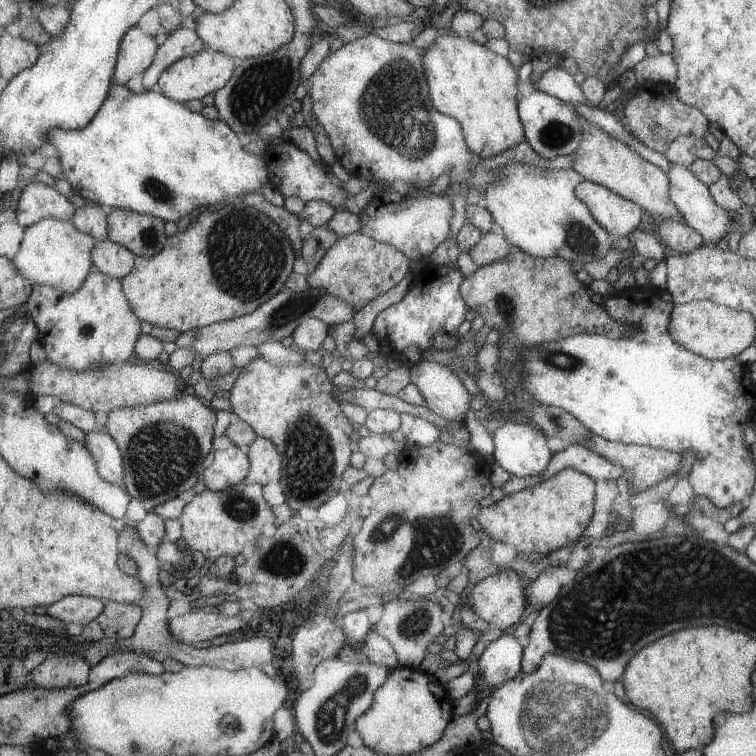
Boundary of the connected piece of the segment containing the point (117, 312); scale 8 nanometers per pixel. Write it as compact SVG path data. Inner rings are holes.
M99 270L89 274L73 294L49 284L33 283L25 308L37 328L37 341L45 349L46 360L61 368L89 370L101 364L123 365L139 337L139 320L128 306L120 279Z

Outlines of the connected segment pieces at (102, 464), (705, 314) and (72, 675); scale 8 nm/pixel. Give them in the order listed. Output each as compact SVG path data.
M105 430L89 432L83 444L96 460L96 470L100 478L121 486L124 460L113 438Z
M703 299L673 304L667 329L673 342L685 347L685 350L706 359L721 360L736 357L741 350L752 344L754 321L749 313Z
M47 654L44 660L30 670L29 677L35 687L42 689L60 689L85 684L90 669L86 660L79 656L61 656Z

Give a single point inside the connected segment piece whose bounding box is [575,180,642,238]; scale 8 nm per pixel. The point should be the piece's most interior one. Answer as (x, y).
(618, 216)

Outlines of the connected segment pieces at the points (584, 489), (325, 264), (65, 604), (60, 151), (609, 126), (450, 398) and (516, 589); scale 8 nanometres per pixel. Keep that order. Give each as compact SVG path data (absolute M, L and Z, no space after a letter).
M572 468L561 469L548 480L542 480L535 486L514 493L507 493L495 504L479 507L475 515L476 520L490 538L513 545L519 556L527 556L529 553L541 557L548 556L551 550L561 548L565 544L571 545L581 538L580 534L591 521L595 510L595 486L596 481L590 476Z
M351 233L337 238L324 258L307 274L306 281L309 288L321 290L322 287L327 294L343 299L358 311L370 300L393 288L408 271L409 260L402 252L360 233Z
M69 595L61 598L55 604L49 604L45 615L63 623L87 625L103 610L105 601L97 598Z
M113 84L108 90L108 97L105 98L103 105L95 117L83 126L81 129L61 130L61 128L52 127L45 134L48 136L47 143L51 144L57 150L57 159L61 166L63 179L71 186L72 191L80 197L87 199L87 202L97 203L105 209L123 209L130 210L144 215L151 215L161 219L163 222L174 222L182 216L189 215L193 208L206 207L209 204L215 207L215 204L223 204L229 198L238 199L247 193L260 192L259 188L267 185L268 170L264 160L260 156L253 156L243 150L241 138L235 134L227 123L218 120L208 120L203 118L200 112L192 112L183 103L174 102L172 99L161 95L156 89L144 89L141 94L135 94L129 91L125 84Z
M577 103L570 106L577 114L590 122L595 123L600 127L607 135L616 138L620 142L624 142L630 150L633 150L641 158L649 158L649 162L653 162L653 166L661 166L661 170L668 172L668 161L662 154L649 150L643 143L638 142L633 135L630 135L625 131L623 125L613 117L608 109L597 110L595 107L586 106L584 104Z
M420 359L408 371L410 382L419 389L431 412L450 421L463 420L469 394L449 367Z
M504 569L472 585L469 606L481 620L505 630L518 620L527 604L525 589L515 571Z

